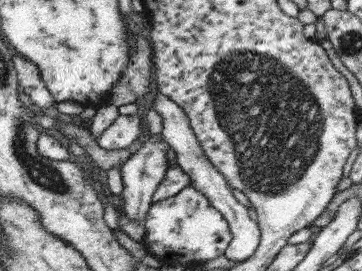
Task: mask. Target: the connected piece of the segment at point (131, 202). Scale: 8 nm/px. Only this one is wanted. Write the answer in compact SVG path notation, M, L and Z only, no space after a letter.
M150 132L140 148L122 165L120 170L123 176L124 190L120 196L123 199L122 211L127 219L145 223L149 210L152 209L157 188L164 181L165 174L172 165L167 159L169 148L169 142L162 133Z

